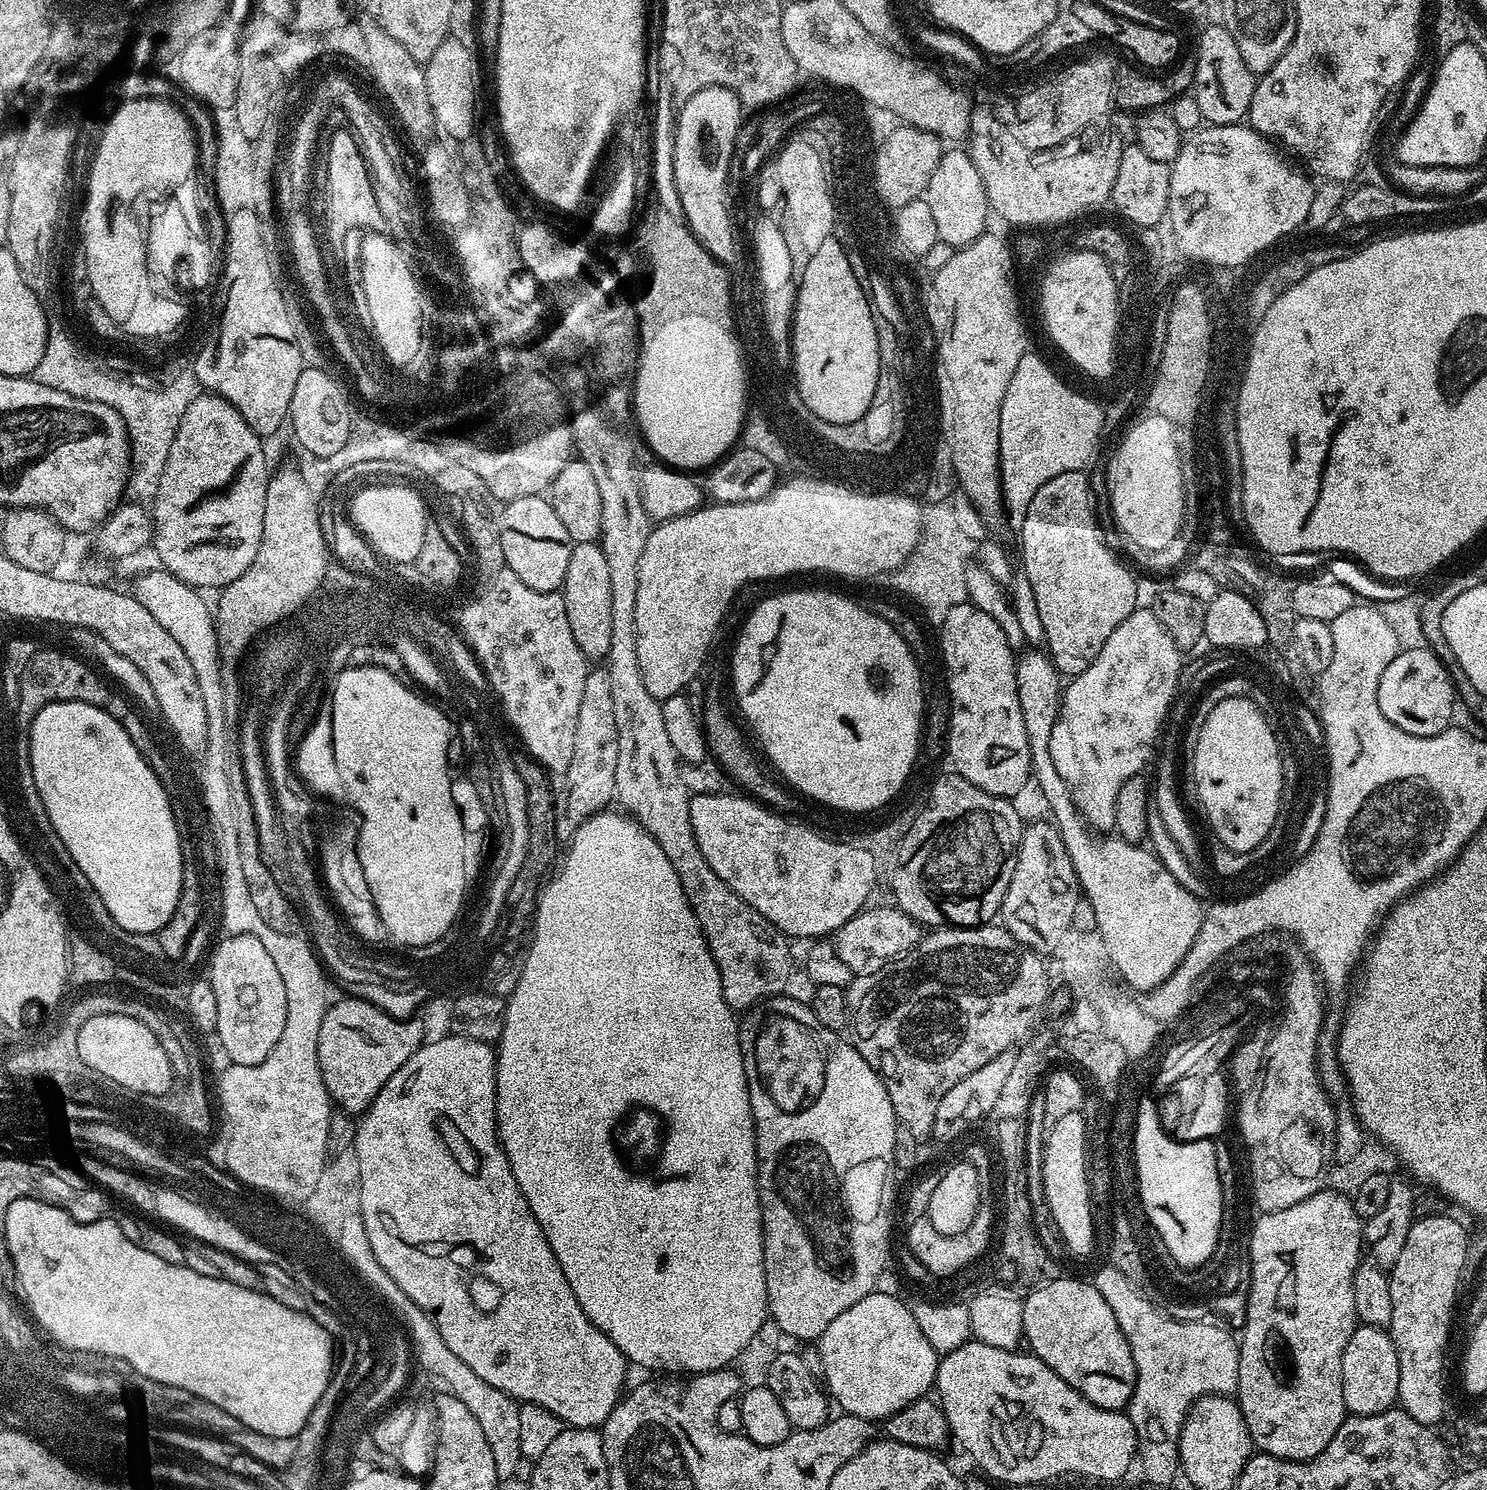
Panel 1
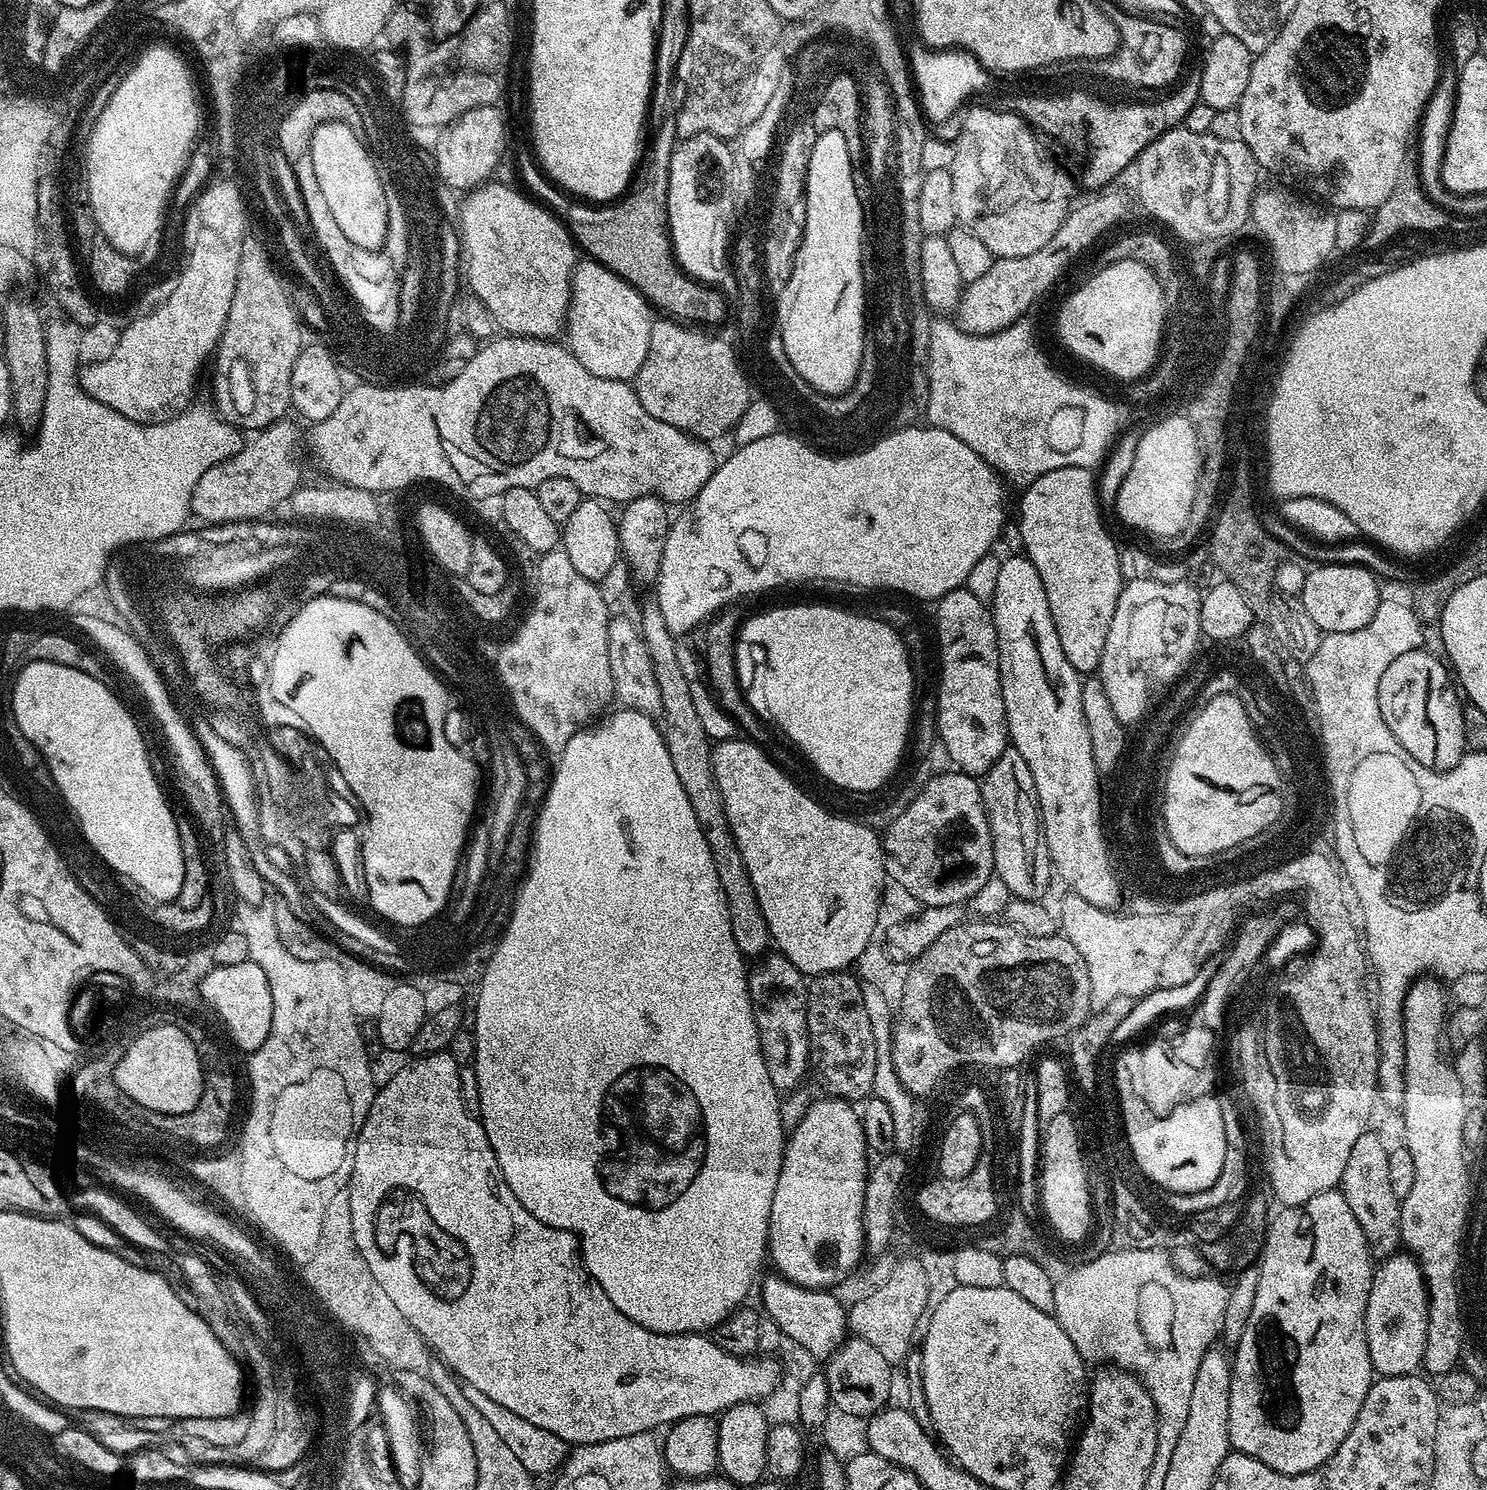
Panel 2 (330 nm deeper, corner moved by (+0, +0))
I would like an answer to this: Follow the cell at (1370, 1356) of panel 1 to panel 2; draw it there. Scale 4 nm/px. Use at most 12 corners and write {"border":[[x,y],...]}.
{"border":[[1411,1254],[1379,1261],[1366,1306],[1373,1373],[1423,1365],[1428,1288]]}

